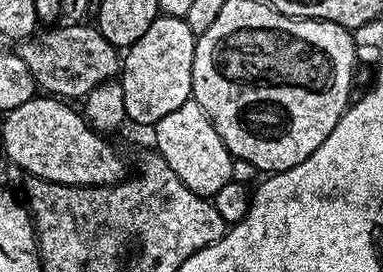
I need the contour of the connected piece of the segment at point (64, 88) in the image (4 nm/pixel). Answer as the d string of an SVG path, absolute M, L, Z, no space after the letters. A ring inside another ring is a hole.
M70 22L41 34L35 33L18 46L19 56L26 62L28 76L39 84L43 93L54 98L85 98L96 86L113 80L120 72L119 51L111 46L95 25Z

